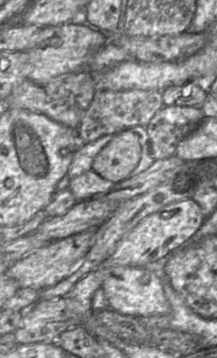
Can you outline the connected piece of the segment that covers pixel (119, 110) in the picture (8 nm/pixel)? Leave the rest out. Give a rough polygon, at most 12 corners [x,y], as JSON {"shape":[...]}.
{"shape":[[96,89],[77,129],[81,145],[135,126],[162,91]]}

